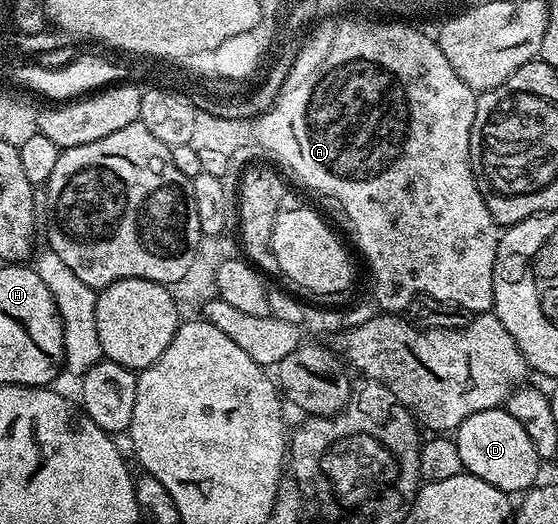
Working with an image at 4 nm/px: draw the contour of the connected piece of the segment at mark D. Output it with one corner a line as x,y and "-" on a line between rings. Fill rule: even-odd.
503,407
470,414
470,418
455,428
454,439
467,475
482,478
482,482
490,482
490,486
509,494
527,493
537,483
536,475
540,472
542,459
530,442
530,434
522,430
522,422

